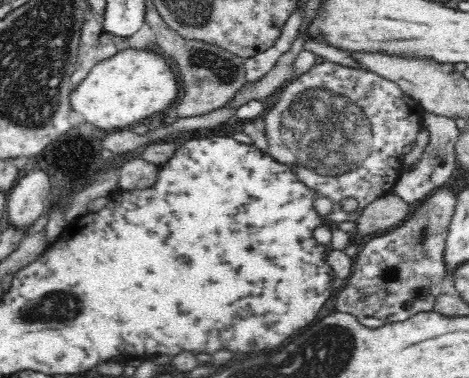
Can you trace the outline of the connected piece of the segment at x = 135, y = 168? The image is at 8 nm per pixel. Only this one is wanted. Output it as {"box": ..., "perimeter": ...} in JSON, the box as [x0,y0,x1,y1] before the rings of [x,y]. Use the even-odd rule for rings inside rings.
{"box":[119,156,158,190],"perimeter":[[[137,156],[120,166],[119,189],[135,190],[150,187],[157,180],[158,165],[143,161]]]}

